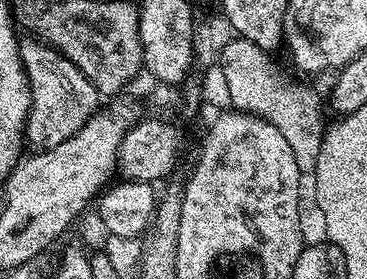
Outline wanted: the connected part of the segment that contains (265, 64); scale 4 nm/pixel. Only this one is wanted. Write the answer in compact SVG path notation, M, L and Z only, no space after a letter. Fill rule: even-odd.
M233 37L222 48L217 67L224 77L225 91L232 104L230 106L236 112L262 117L277 127L281 135L289 138L289 147L293 151L294 162L297 163L300 174L314 174L322 141L321 128L319 129L319 97L303 83L288 82L277 71L270 57L272 56L268 50L240 37ZM239 45L247 45L251 53L235 61L235 49L239 49ZM227 61L231 61L231 65L227 65Z

